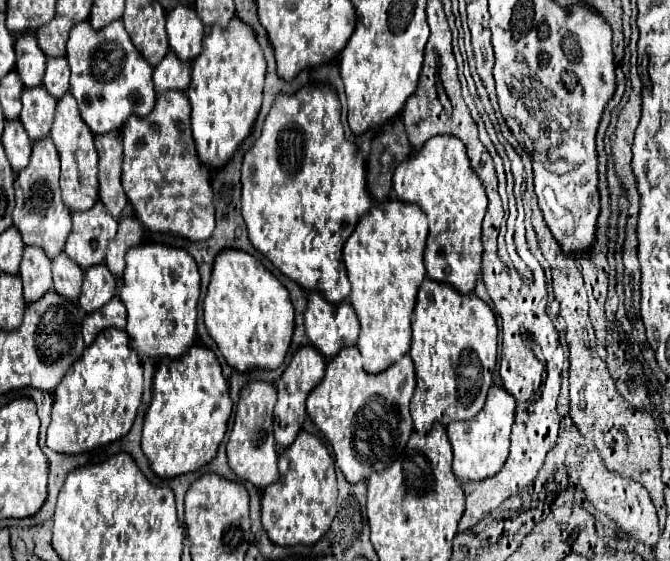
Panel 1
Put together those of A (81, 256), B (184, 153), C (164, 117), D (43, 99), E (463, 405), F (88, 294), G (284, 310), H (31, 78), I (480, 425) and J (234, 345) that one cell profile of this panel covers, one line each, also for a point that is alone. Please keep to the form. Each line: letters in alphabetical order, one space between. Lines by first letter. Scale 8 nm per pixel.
A
B C
D
E
F
G J
H
I

